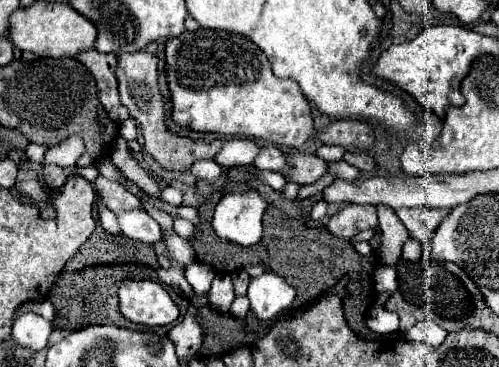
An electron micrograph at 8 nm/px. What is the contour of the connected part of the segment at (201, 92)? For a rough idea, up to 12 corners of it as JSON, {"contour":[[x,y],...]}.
{"contour":[[250,39],[166,41],[172,121],[276,145],[370,151],[358,121],[312,127]]}

